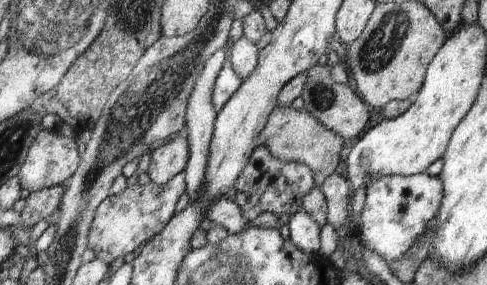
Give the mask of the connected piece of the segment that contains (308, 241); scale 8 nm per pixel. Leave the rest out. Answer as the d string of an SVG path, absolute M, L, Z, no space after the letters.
M306 211L295 212L289 222L290 241L298 250L306 253L318 253L320 248L320 226Z

